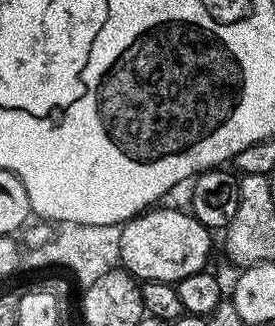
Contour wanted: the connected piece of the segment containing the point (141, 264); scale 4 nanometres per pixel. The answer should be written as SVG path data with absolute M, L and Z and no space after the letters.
M150 207L147 208L145 213L140 213L138 216L132 218L132 220L125 222L121 226L122 234L120 235L120 265L125 269L127 273L131 273L133 277L138 278L139 282L144 281L169 281L171 283L177 283L188 279L188 275L196 275L203 272L207 268L206 260L210 257L210 237L212 237L211 230L206 229L198 220L194 218L194 214L189 211L183 211L181 213L178 209L158 209L162 207Z

